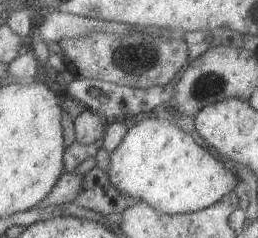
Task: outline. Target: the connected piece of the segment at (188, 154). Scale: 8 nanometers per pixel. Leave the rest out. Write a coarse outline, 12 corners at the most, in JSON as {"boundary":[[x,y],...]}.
{"boundary":[[164,116],[109,157],[112,187],[169,215],[234,191],[225,164]]}

